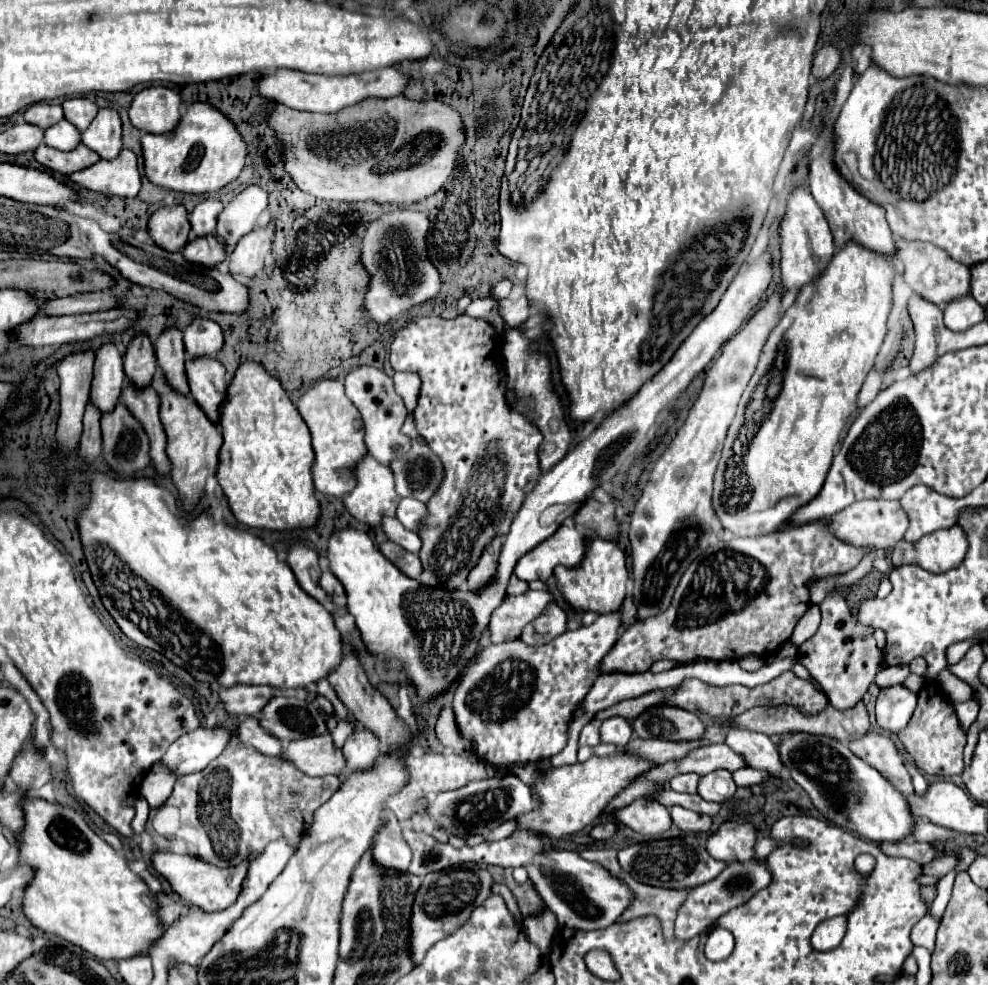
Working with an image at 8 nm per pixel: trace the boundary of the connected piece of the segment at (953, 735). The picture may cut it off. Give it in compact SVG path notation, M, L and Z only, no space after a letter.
M936 681L926 683L920 689L916 711L914 711L910 723L898 733L898 739L900 739L902 747L906 749L906 753L914 759L916 767L930 777L946 779L946 777L960 775L964 769L962 751L966 745L966 733L960 729L954 707L948 701L948 697L944 695L940 683L936 683Z

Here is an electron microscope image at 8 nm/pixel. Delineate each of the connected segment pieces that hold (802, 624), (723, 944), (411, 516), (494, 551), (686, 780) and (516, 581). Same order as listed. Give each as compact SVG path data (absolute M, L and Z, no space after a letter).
M812 605L808 611L806 611L806 617L802 617L790 637L788 643L794 641L794 647L800 647L820 625L820 607L818 605Z
M715 928L705 944L706 957L708 955L728 955L734 949L735 941L732 933L724 928Z
M410 497L406 499L400 499L400 505L398 505L398 511L396 511L396 519L410 531L418 533L420 531L420 523L422 519L428 515L428 509L426 505L422 505L420 501L414 501Z
M496 535L496 537L486 545L486 549L482 551L478 563L474 565L474 569L472 569L470 575L468 575L468 581L466 581L466 587L468 587L468 589L478 589L478 585L484 585L484 583L490 579L490 575L494 573L494 561L498 559L498 549L500 549L500 545L502 545L502 537L500 537L500 535Z
M688 773L688 775L678 775L670 781L670 787L674 791L680 791L680 793L696 793L696 785L698 785L698 775L696 773Z
M513 574L509 580L507 587L507 595L514 596L520 595L528 590L528 583L519 579L515 574Z

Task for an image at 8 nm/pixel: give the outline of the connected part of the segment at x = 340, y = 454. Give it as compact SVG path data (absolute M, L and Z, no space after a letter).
M318 381L314 383L298 401L298 411L312 433L312 447L314 447L314 487L316 491L328 497L346 497L356 487L354 467L368 455L364 443L364 425L358 409L346 397L344 385L340 381Z

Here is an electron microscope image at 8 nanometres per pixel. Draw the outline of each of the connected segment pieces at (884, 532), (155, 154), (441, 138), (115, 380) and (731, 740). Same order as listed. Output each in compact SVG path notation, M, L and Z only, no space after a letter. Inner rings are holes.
M864 499L858 501L844 511L830 517L832 533L852 545L866 545L868 549L882 549L882 547L894 547L908 529L908 515L902 509L900 501L886 501L886 499Z
M192 103L172 133L142 135L144 169L148 179L180 193L212 193L232 183L246 165L248 147L238 127L210 103Z
M402 95L378 101L362 101L362 105L346 107L338 113L318 115L306 111L286 109L286 105L272 107L270 127L286 145L286 169L294 183L326 201L378 201L378 203L416 203L436 193L458 159L458 147L464 143L460 115L440 101L410 101ZM414 141L414 153L396 153Z
M104 345L96 353L94 363L94 379L90 385L90 401L98 405L100 415L110 413L118 397L124 389L124 369L122 369L122 353L114 345Z
M730 727L728 735L726 735L726 743L734 753L744 757L746 767L766 771L766 773L770 773L770 777L780 779L782 759L780 759L776 745L772 743L772 739L768 735Z

